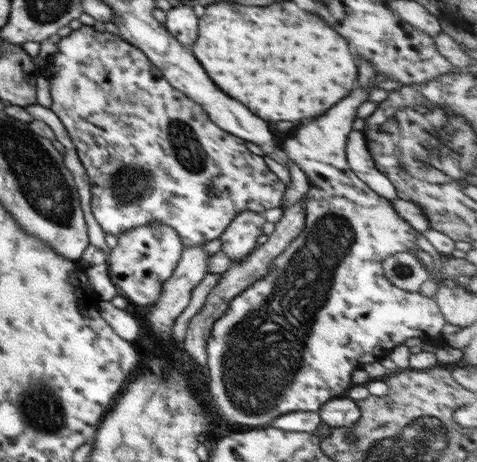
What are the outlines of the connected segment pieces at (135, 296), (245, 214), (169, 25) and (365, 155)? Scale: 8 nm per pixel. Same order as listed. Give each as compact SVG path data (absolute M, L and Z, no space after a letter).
M168 225L137 226L117 236L118 244L111 249L106 265L110 280L136 306L152 306L158 302L162 286L180 260L184 243L176 230Z
M244 210L226 227L220 235L222 252L231 259L231 264L236 264L246 255L250 255L258 245L258 236L263 234L262 226L266 220L260 213Z
M178 6L170 9L167 12L164 26L186 48L190 48L198 38L198 18L194 16L192 8L186 8L186 6L180 8Z
M352 131L348 135L345 148L346 158L350 170L356 174L362 182L365 182L376 194L380 194L382 198L393 201L397 197L395 186L386 178L374 164L374 159L368 145L366 145L366 137L362 131Z

